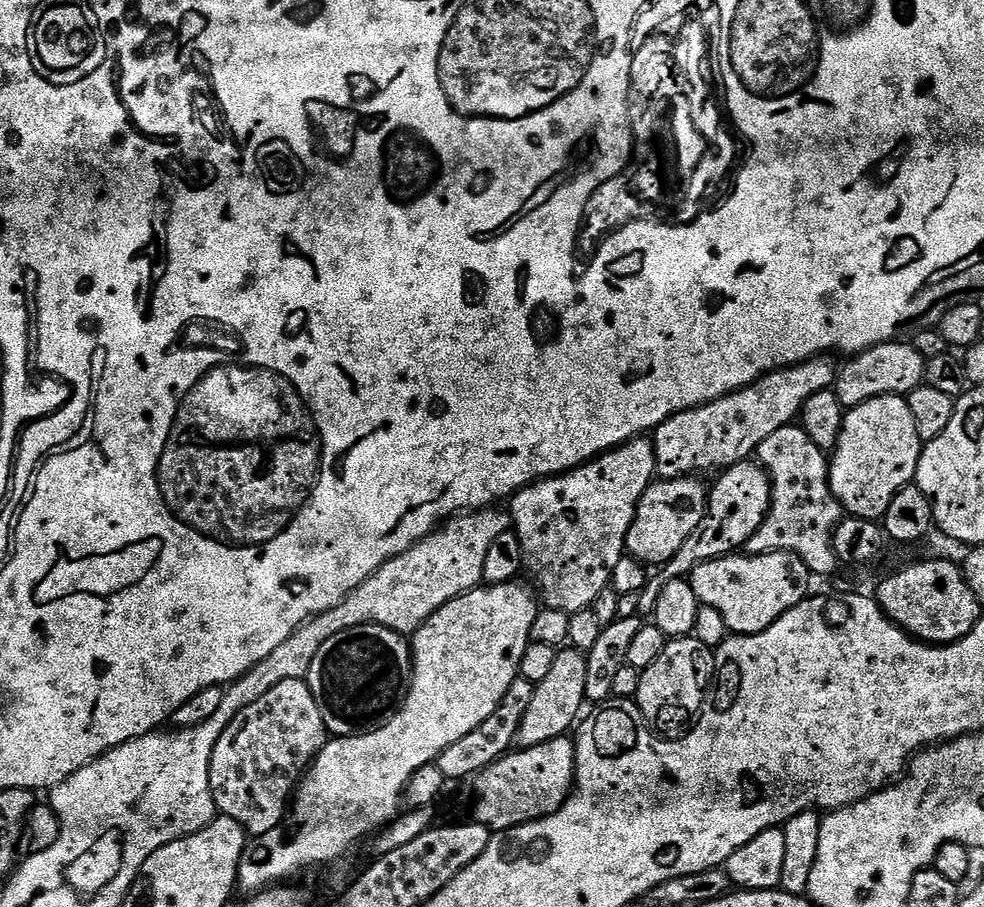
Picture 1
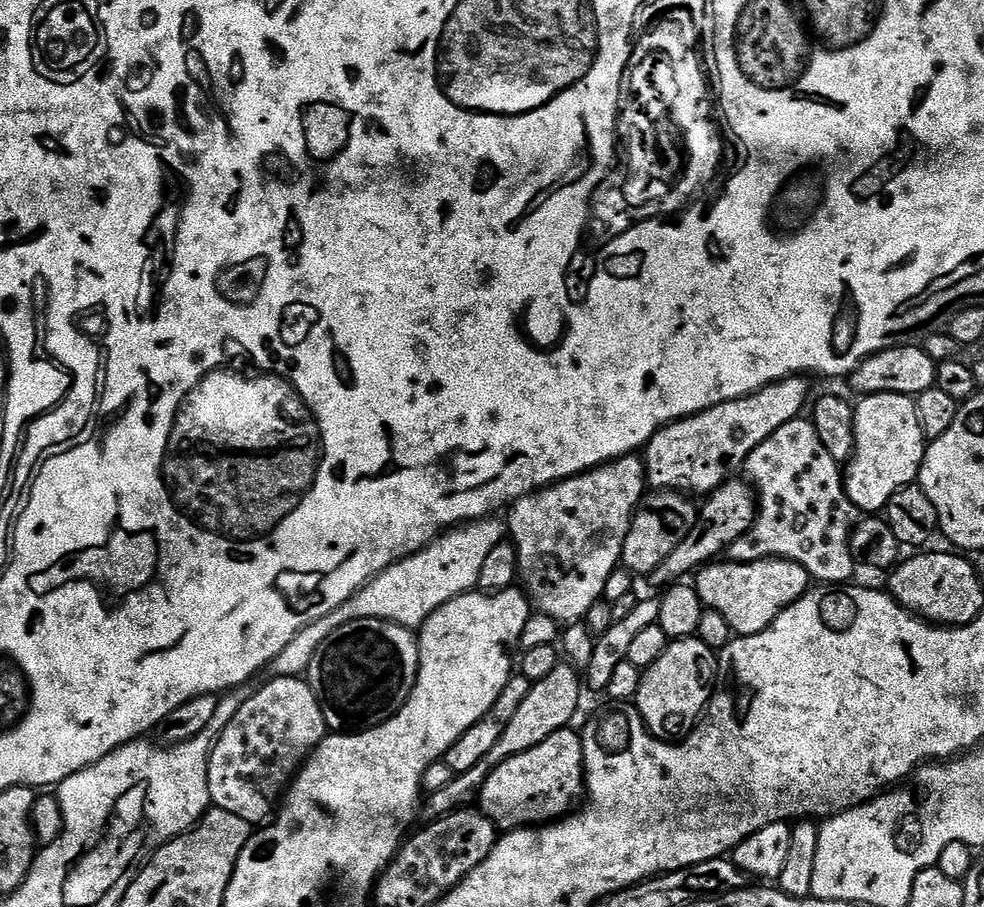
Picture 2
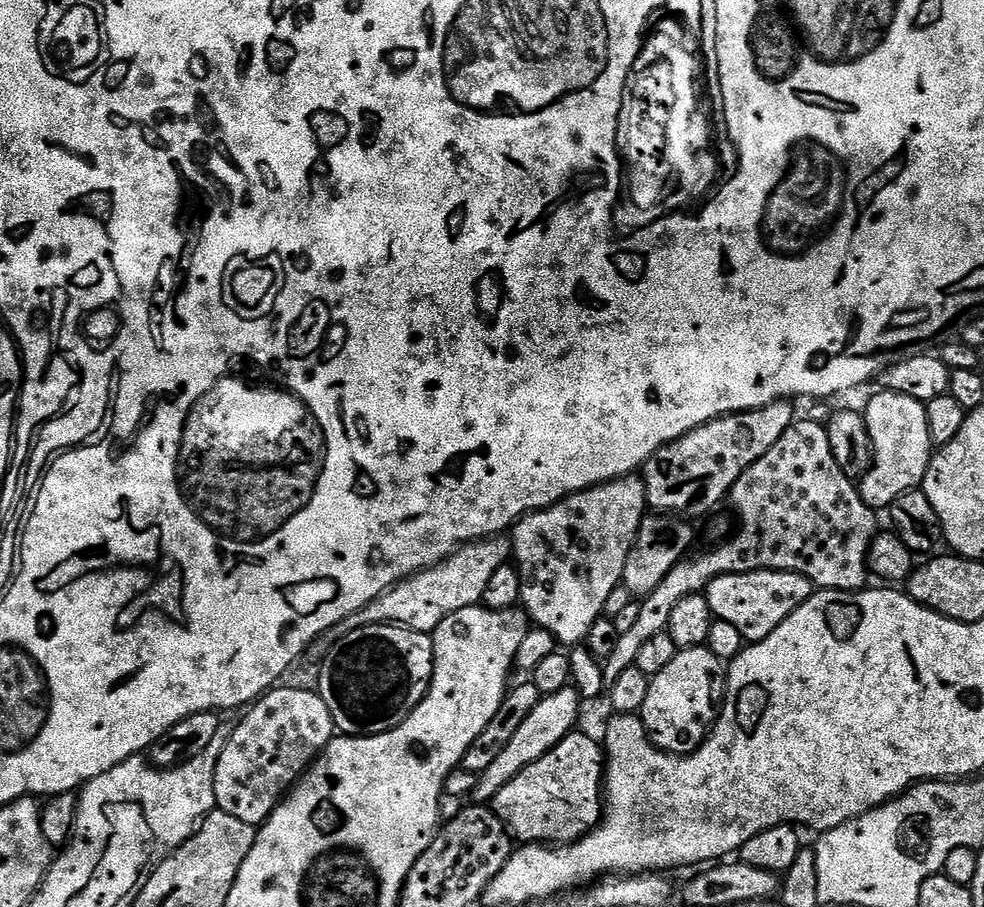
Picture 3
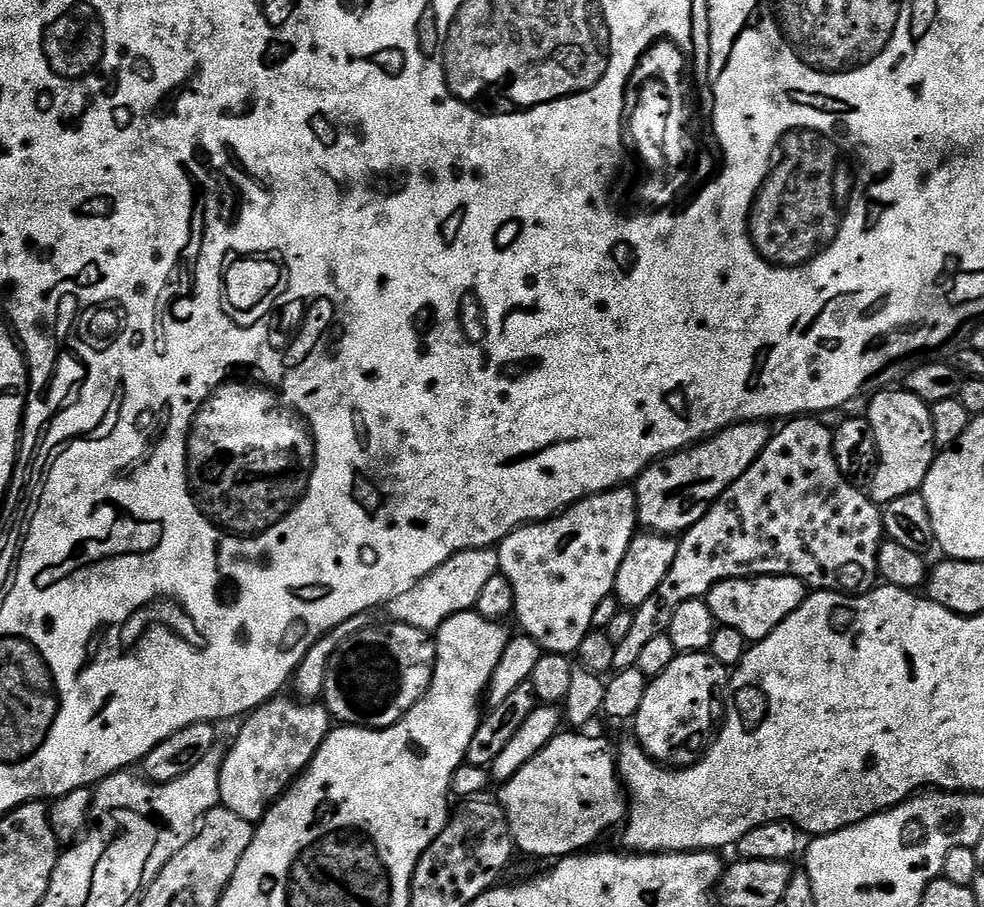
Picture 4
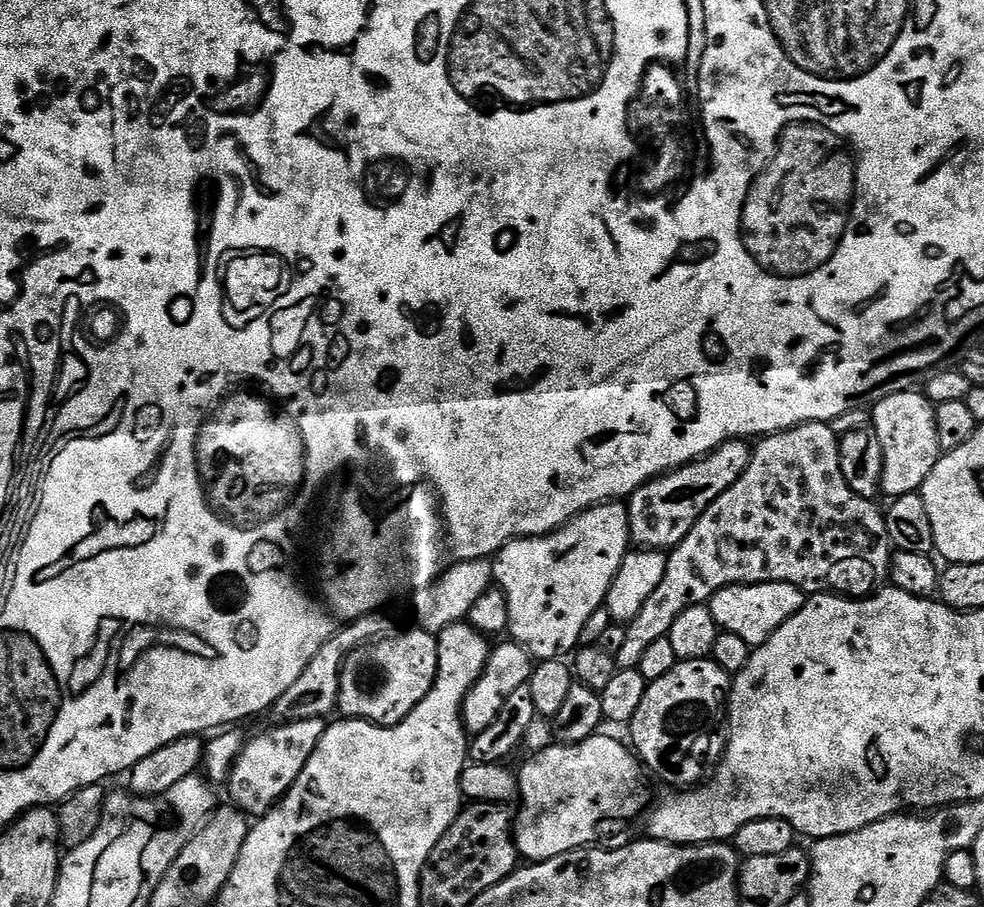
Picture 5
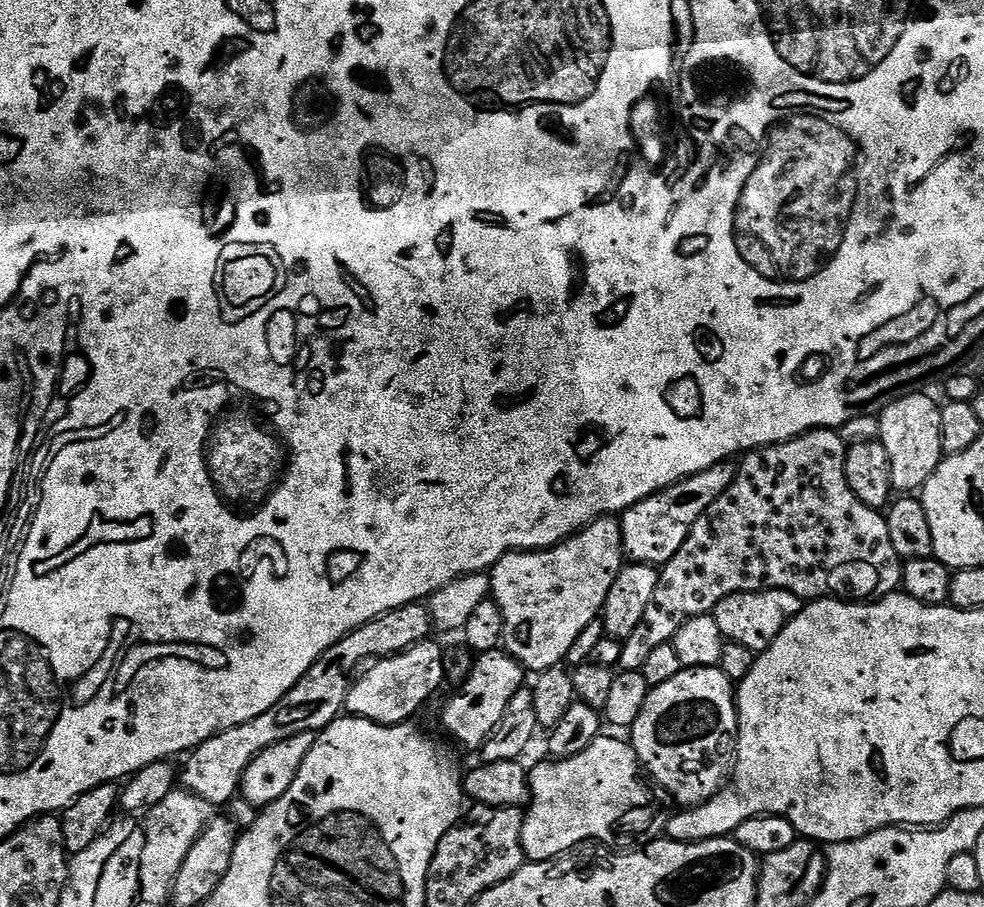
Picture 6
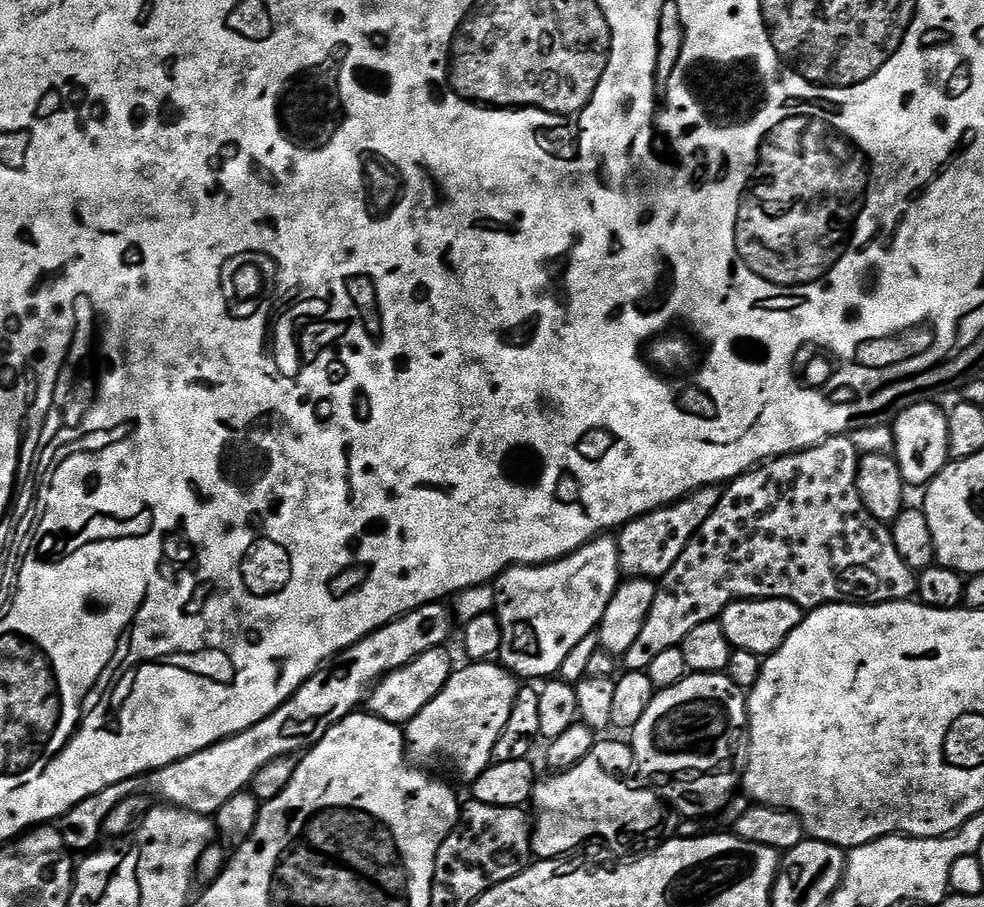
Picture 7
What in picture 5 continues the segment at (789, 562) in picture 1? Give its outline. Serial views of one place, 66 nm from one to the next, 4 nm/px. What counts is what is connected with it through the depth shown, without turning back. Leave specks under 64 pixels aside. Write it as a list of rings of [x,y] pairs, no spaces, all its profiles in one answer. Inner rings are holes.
[[[766,582],[765,584],[739,584],[738,586],[726,586],[714,594],[714,598],[707,603],[710,614],[714,614],[714,622],[720,627],[721,632],[738,634],[748,644],[759,646],[779,630],[786,621],[798,610],[802,610],[806,594],[798,586],[790,586],[786,582]]]

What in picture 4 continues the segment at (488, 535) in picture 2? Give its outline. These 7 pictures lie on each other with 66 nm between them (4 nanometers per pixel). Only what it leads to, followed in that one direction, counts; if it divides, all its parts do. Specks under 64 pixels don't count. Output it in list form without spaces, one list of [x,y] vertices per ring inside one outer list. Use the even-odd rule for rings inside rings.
[[[475,548],[465,552],[455,552],[450,559],[442,562],[438,570],[434,570],[426,578],[422,578],[406,594],[396,596],[388,601],[386,611],[391,619],[398,624],[409,624],[423,632],[432,634],[437,628],[459,612],[471,612],[478,602],[478,594],[486,587],[490,578],[498,575],[500,567],[499,555],[492,548]]]

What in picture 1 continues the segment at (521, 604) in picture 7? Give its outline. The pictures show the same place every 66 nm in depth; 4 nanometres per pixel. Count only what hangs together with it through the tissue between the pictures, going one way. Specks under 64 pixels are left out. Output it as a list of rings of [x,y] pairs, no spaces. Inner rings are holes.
[[[637,438],[604,452],[594,460],[587,460],[585,464],[579,464],[569,472],[529,484],[511,497],[510,524],[518,534],[518,542],[522,546],[524,568],[536,579],[539,599],[547,607],[569,614],[591,609],[598,594],[609,587],[614,566],[618,566],[620,559],[626,555],[624,543],[630,522],[634,522],[638,502],[655,476],[656,455],[652,441]]]

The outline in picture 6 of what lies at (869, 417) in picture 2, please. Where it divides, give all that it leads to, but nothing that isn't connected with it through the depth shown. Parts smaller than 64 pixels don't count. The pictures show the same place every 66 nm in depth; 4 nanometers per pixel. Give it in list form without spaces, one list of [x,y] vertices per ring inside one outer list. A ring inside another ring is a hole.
[[[909,394],[895,400],[891,406],[879,413],[880,438],[890,454],[890,474],[892,487],[900,494],[916,494],[924,487],[930,474],[944,459],[942,450],[942,414],[941,405],[935,404],[928,396]]]

